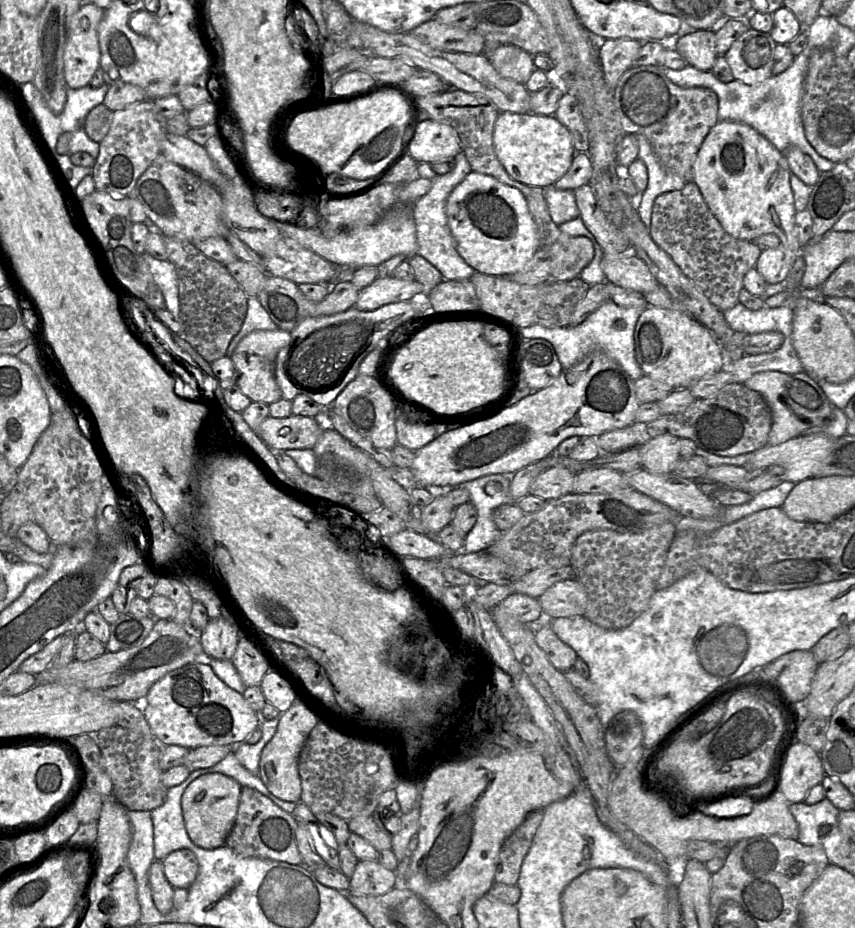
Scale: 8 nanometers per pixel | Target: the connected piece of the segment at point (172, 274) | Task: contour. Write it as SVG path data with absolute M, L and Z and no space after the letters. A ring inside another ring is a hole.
M146 252L140 253L151 272L155 283L162 291L165 306L173 316L180 316L180 301L176 272L173 264L168 260L158 260Z

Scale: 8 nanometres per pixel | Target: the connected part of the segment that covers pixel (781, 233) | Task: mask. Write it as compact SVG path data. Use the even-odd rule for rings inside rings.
M718 121L716 123L704 139L693 164L693 182L699 187L710 211L729 235L745 241L753 241L763 234L777 235L791 262L791 268L786 277L789 291L800 288L805 270L795 225L796 210L790 185L791 174L784 154L767 138L752 127L733 121Z

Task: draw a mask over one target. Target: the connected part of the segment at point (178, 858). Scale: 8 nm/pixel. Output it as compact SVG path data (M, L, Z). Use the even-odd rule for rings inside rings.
M189 849L173 851L161 862L165 877L174 889L189 889L198 875L197 857Z

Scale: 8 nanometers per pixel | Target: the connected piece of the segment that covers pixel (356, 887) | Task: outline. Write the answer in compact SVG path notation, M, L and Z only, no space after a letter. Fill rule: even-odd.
M359 861L350 878L349 890L353 894L379 896L396 886L397 875L378 861Z

